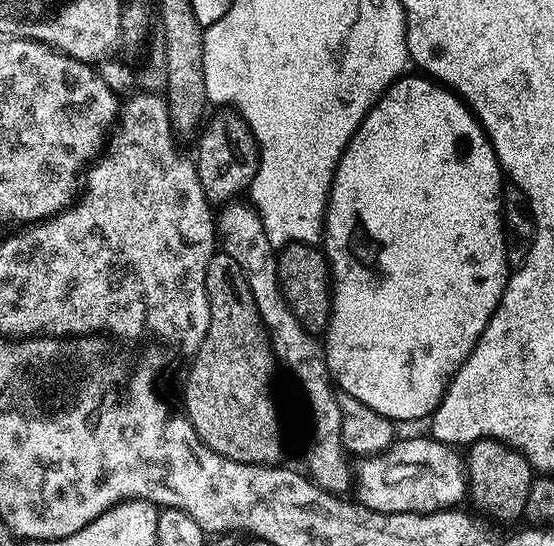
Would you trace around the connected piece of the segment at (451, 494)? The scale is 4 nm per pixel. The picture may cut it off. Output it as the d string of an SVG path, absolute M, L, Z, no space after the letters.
M430 435L415 436L412 440L396 439L391 447L384 452L376 452L374 455L362 457L359 464L359 496L358 503L372 508L375 512L437 512L451 510L468 495L467 474L465 460L459 456L450 444L442 444L440 440Z

